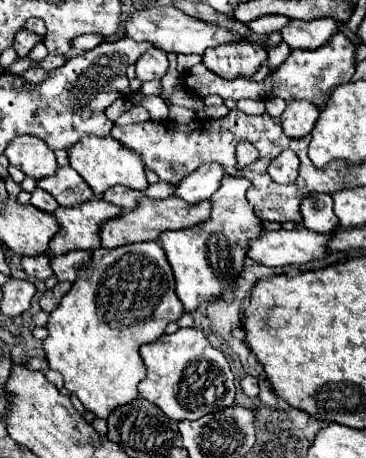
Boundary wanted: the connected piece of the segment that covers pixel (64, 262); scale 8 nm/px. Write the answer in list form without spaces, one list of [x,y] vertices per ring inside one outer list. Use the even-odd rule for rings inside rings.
[[[71,251],[67,255],[53,255],[51,269],[59,281],[75,281],[79,269],[89,261],[89,251]]]

